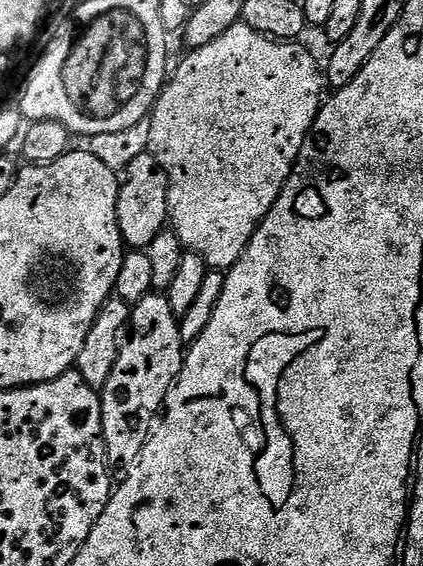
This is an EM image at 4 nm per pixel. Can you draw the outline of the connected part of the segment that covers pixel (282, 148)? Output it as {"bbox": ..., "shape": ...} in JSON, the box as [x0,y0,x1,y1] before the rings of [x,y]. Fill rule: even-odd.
{"bbox":[148,22,324,270],"shape":[[[241,22],[233,24],[220,38],[208,42],[208,46],[195,48],[182,60],[178,69],[173,69],[172,75],[167,79],[158,100],[154,103],[154,110],[148,119],[152,122],[152,134],[150,135],[151,156],[160,162],[160,166],[170,177],[170,189],[168,190],[168,217],[169,227],[180,238],[183,249],[187,252],[200,254],[204,262],[214,270],[228,270],[245,254],[250,245],[250,239],[261,224],[263,218],[272,210],[272,206],[278,200],[278,196],[284,190],[288,178],[294,172],[294,163],[298,160],[300,150],[304,146],[306,137],[310,135],[310,128],[318,117],[318,110],[324,103],[322,96],[322,84],[324,88],[324,72],[314,61],[314,56],[306,48],[301,48],[301,43],[287,42],[285,40],[271,40],[270,37],[252,30],[252,26]]]}

